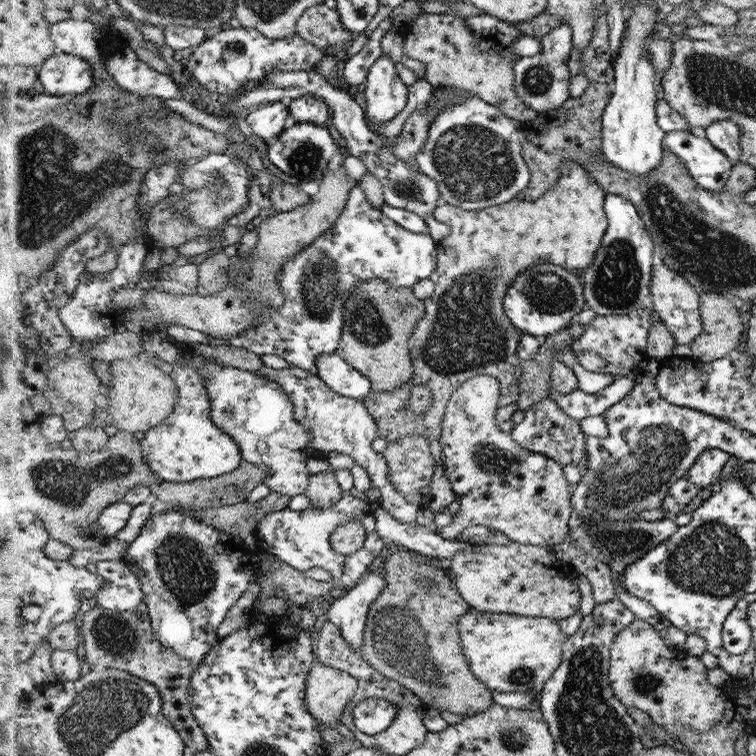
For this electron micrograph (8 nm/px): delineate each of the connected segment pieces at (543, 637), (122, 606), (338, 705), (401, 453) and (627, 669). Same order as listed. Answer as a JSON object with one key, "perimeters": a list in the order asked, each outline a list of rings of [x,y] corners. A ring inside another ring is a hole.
{"perimeters":[[[[470,606],[469,611],[459,618],[459,633],[464,656],[479,682],[490,691],[498,693],[527,692],[540,689],[563,663],[565,634],[559,621],[548,617],[529,617],[508,613],[480,612]]],[[[123,559],[98,562],[98,572],[109,580],[107,586],[95,594],[102,607],[126,612],[136,610],[147,600],[140,577]]],[[[317,663],[308,676],[308,708],[318,723],[335,729],[344,709],[351,705],[358,681],[348,672]]],[[[411,434],[403,436],[398,440],[387,442],[383,457],[387,461],[388,472],[387,479],[391,482],[400,494],[410,504],[426,507],[431,503],[430,483],[434,470],[436,470],[435,461],[430,453],[430,439],[420,434]]],[[[635,619],[617,632],[611,648],[610,688],[616,698],[627,707],[636,707],[648,714],[658,726],[677,739],[680,733],[694,729],[710,731],[720,724],[727,711],[723,690],[706,682],[706,668],[701,658],[688,656],[674,647],[674,658],[662,642],[659,629]]]]}

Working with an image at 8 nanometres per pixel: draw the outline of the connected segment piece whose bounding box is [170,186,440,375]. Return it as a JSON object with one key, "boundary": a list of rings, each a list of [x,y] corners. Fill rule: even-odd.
{"boundary":[[[356,186],[352,188],[346,208],[336,219],[332,228],[318,236],[310,246],[298,252],[298,256],[288,260],[284,264],[284,268],[281,268],[277,281],[285,301],[282,307],[267,316],[268,318],[276,317],[272,324],[268,324],[268,326],[264,324],[264,330],[252,328],[246,334],[229,341],[216,339],[205,333],[193,332],[181,326],[170,329],[170,331],[182,344],[221,342],[232,344],[235,347],[247,348],[256,354],[261,354],[261,356],[263,354],[276,354],[276,356],[284,358],[290,365],[306,369],[317,375],[315,360],[324,353],[334,353],[338,350],[340,339],[343,337],[344,324],[346,324],[344,303],[348,296],[352,296],[357,288],[361,288],[361,284],[364,284],[365,280],[372,280],[373,278],[385,280],[392,288],[400,288],[401,286],[411,288],[416,284],[416,281],[429,278],[438,267],[439,250],[438,242],[428,232],[424,234],[412,233],[400,227],[390,217],[386,217],[380,210],[372,208],[372,203],[366,200],[364,192]]]}

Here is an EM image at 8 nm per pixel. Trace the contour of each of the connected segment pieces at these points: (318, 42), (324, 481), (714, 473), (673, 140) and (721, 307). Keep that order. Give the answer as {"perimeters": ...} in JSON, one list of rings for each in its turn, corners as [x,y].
{"perimeters":[[[[324,3],[314,5],[303,12],[302,18],[298,20],[296,34],[324,52],[328,47],[338,47],[341,54],[344,54],[360,35],[360,33],[348,30],[343,25],[339,12],[326,7]]],[[[326,471],[311,475],[309,486],[303,493],[310,498],[309,508],[322,510],[334,506],[345,494],[344,490],[339,487],[335,473]]],[[[707,448],[700,453],[695,465],[687,470],[688,480],[696,486],[716,488],[722,469],[729,461],[730,454],[719,448]]],[[[690,130],[668,132],[663,148],[673,152],[689,170],[695,182],[708,192],[724,192],[734,170],[732,160],[702,133]]],[[[700,293],[703,333],[690,343],[691,356],[712,362],[726,356],[742,338],[744,322],[738,314],[735,300],[716,293]]]]}

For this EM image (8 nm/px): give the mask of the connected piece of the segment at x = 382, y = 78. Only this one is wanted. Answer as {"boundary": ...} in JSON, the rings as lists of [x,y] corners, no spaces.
{"boundary":[[[382,53],[371,64],[364,83],[367,102],[365,116],[368,124],[370,121],[386,122],[406,106],[410,85],[402,82],[396,63],[388,55]]]}

